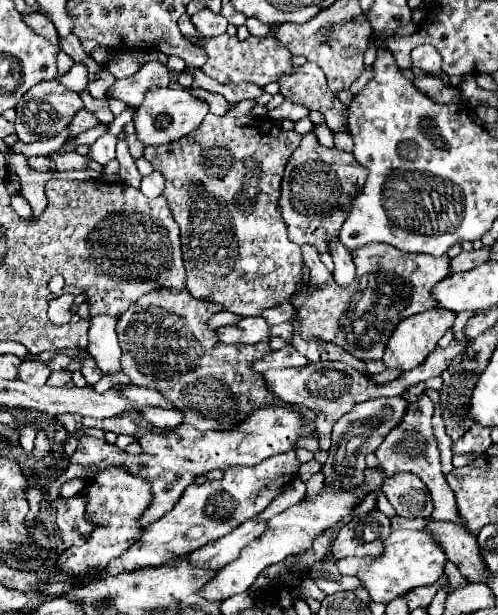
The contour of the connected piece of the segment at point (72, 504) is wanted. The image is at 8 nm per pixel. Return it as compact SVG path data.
M80 494L66 498L66 500L60 498L56 502L56 510L58 510L56 524L58 524L60 538L64 540L66 546L84 544L84 540L88 538L88 534L92 530L90 522L84 520L84 506L86 506L86 502Z

